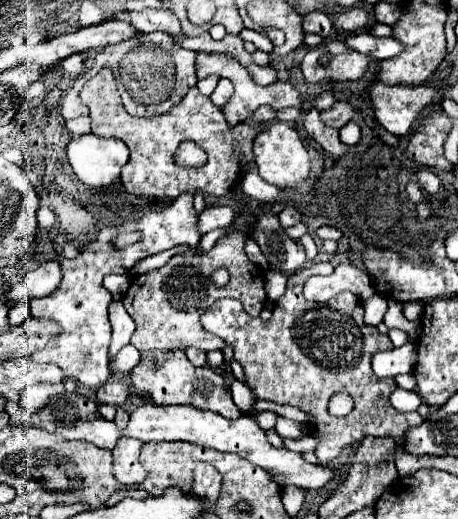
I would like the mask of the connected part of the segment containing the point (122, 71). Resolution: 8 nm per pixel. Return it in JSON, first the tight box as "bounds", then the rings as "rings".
{"bounds":[61,33,197,119],"rings":[[[145,33],[137,35],[137,39],[127,39],[119,45],[105,47],[97,57],[95,65],[75,81],[73,89],[69,89],[61,99],[61,115],[65,119],[87,115],[89,109],[81,105],[79,91],[89,77],[93,77],[105,63],[111,63],[111,71],[117,75],[117,83],[121,89],[121,99],[129,115],[135,117],[153,117],[167,113],[183,99],[183,95],[197,83],[195,77],[195,53],[181,49],[167,33]]]}

